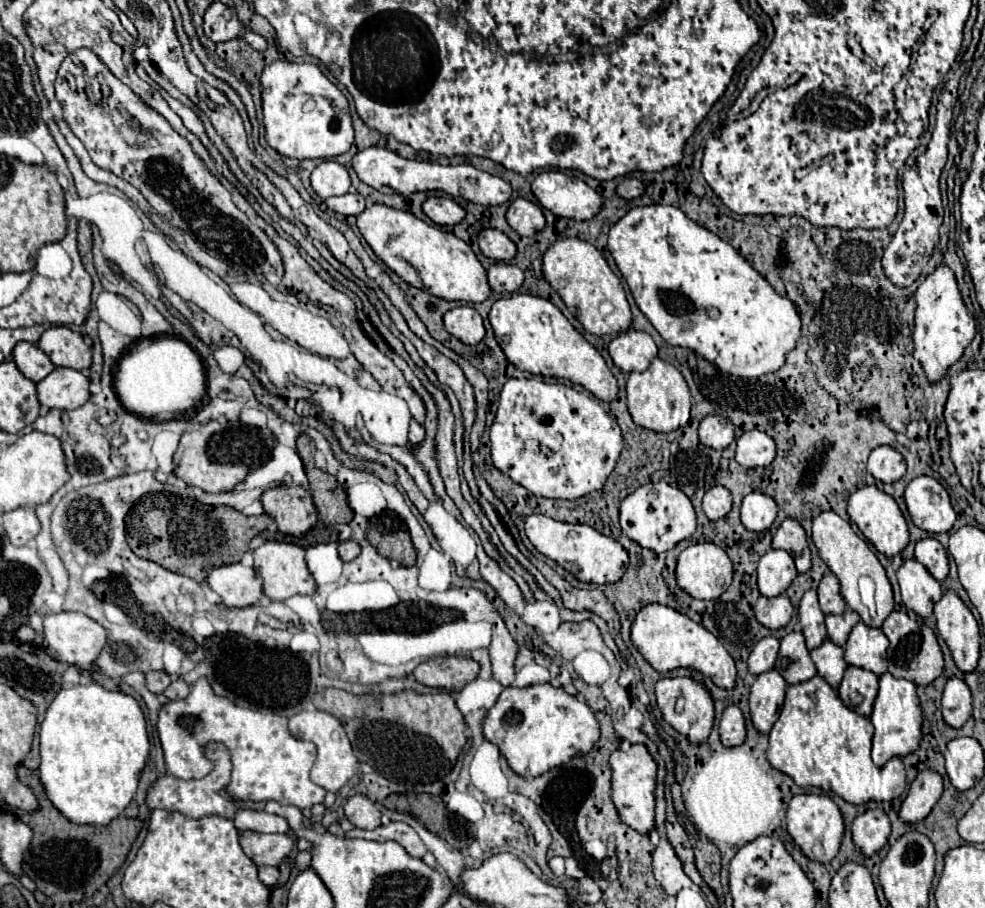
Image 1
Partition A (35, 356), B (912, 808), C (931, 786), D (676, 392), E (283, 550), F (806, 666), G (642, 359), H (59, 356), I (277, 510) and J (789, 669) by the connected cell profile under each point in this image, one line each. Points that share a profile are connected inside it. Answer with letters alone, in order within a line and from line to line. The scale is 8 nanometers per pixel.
A
B C
D
E
F J
G
H
I

